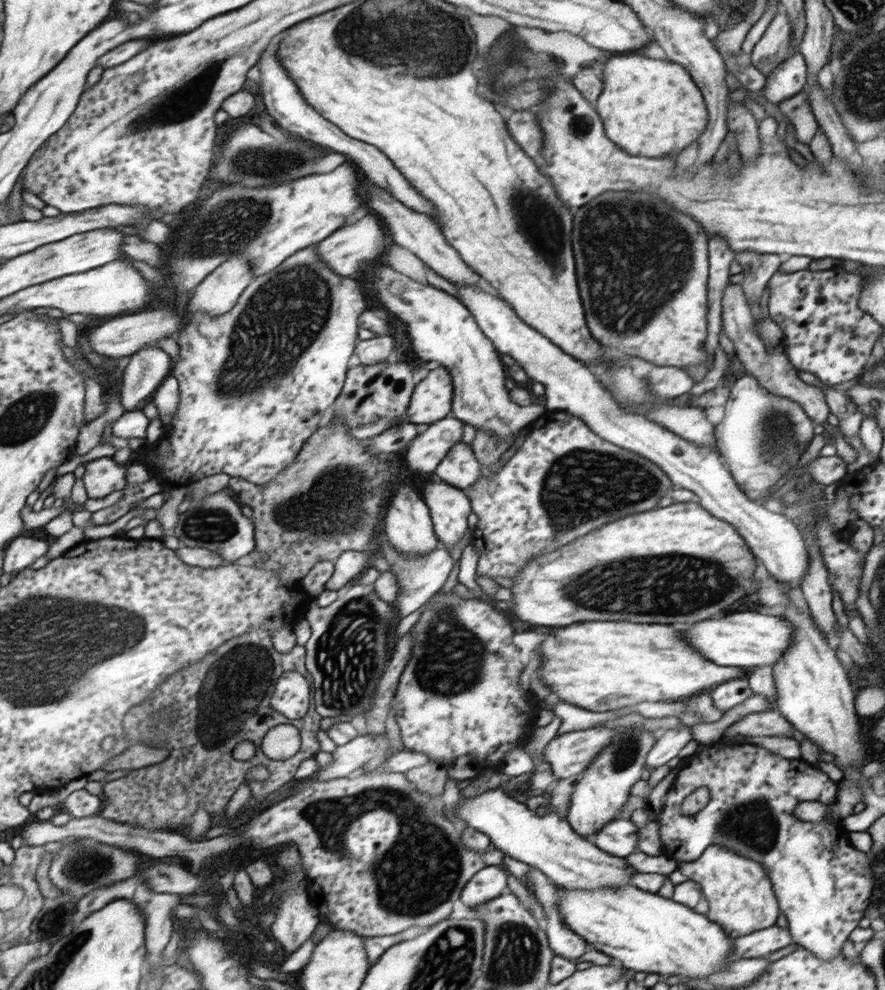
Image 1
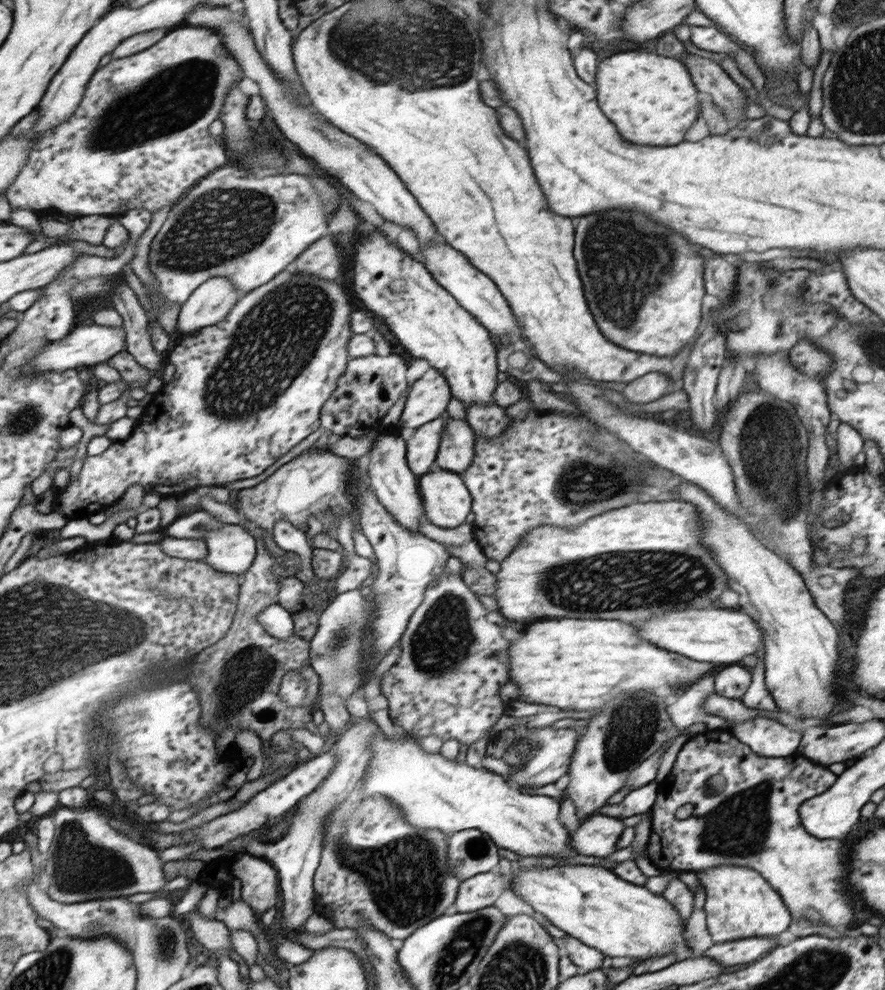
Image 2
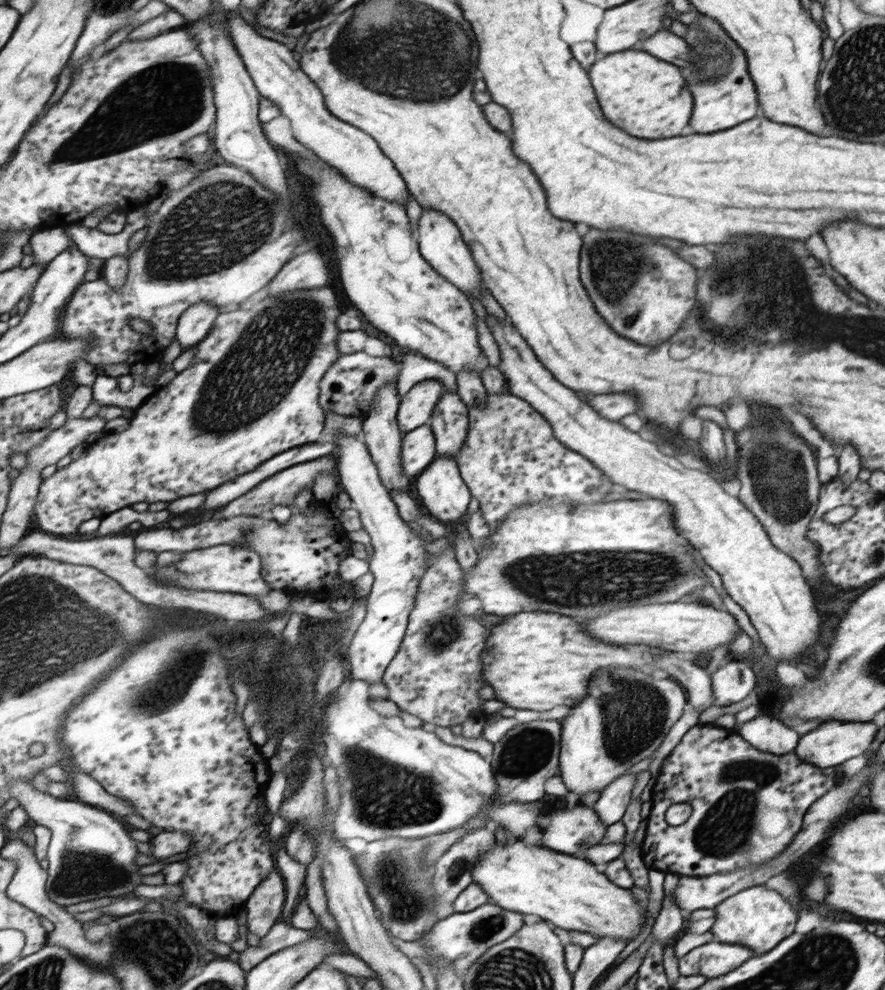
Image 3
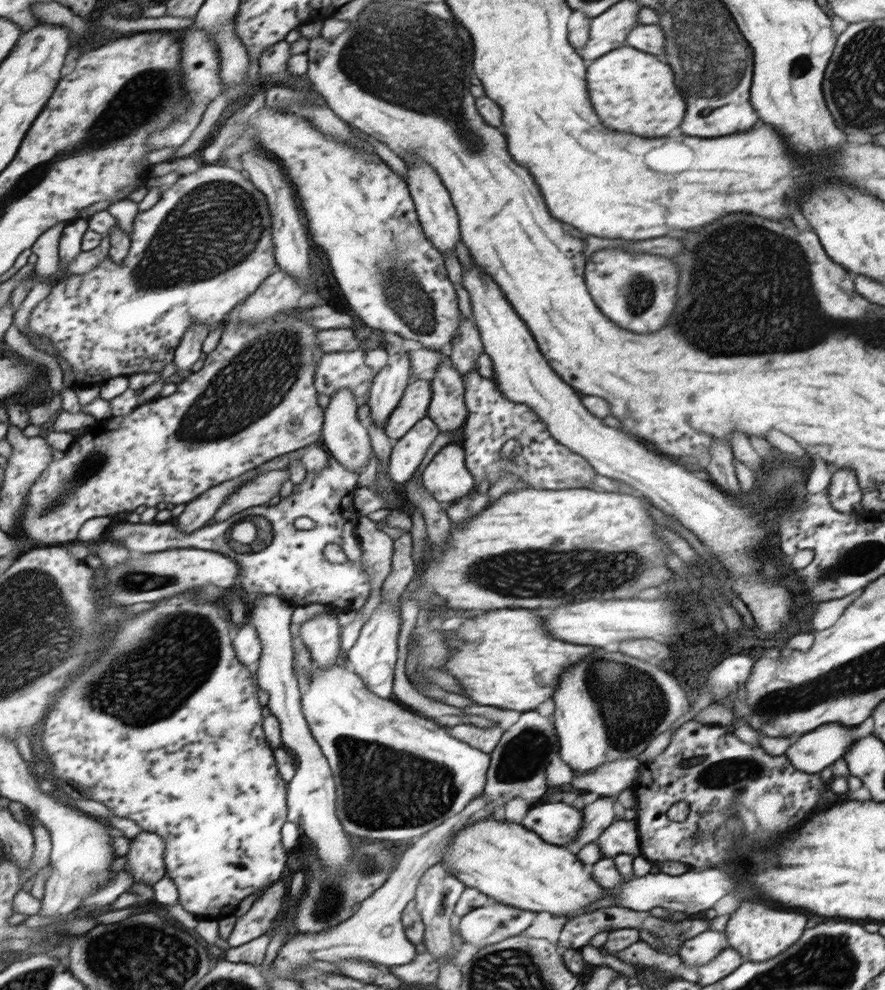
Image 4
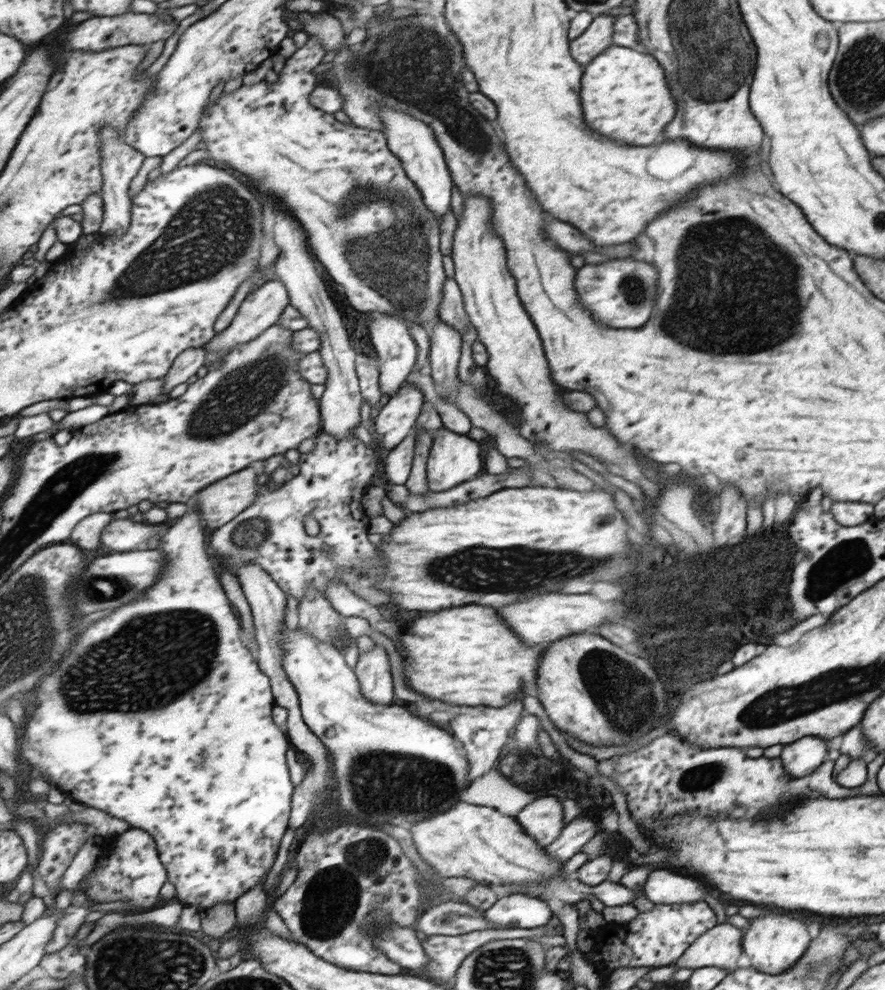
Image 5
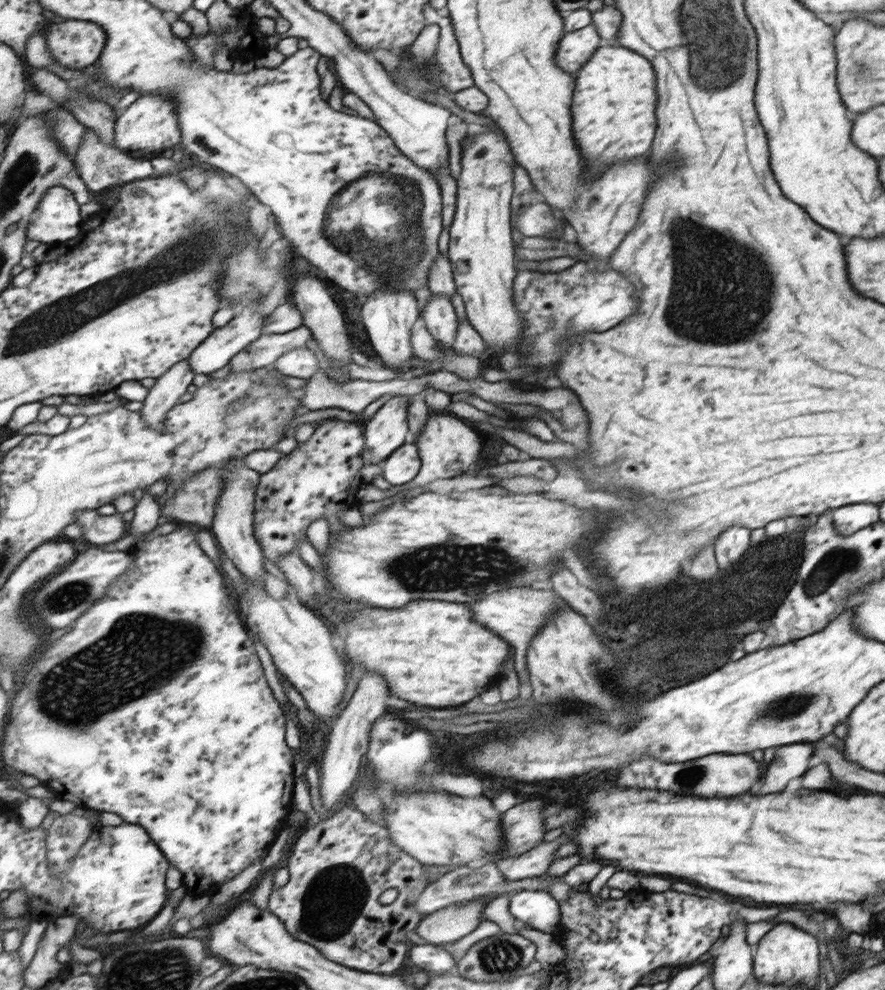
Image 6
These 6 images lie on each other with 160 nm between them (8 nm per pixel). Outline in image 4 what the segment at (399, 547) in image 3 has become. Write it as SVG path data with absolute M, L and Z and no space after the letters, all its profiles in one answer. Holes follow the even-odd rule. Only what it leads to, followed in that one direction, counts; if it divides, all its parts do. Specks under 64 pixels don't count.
M348 388L336 392L331 397L331 401L325 408L325 424L321 445L345 467L345 470L363 470L367 460L369 460L372 444L369 444L365 428L355 418L357 408L355 408L353 397ZM383 596L380 599L374 611L368 616L367 622L363 624L356 641L345 652L343 662L348 664L356 675L360 675L365 686L373 694L382 699L389 699L395 652L397 652L397 632L401 620L399 620L399 612L393 610L393 605L383 601Z

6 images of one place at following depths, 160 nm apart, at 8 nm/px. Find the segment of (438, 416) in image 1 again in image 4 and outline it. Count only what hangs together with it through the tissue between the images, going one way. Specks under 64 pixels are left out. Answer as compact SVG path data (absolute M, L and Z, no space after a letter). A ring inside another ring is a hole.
M416 379L404 389L399 404L384 421L383 430L389 438L401 438L413 425L427 415L431 404L432 387L430 380Z

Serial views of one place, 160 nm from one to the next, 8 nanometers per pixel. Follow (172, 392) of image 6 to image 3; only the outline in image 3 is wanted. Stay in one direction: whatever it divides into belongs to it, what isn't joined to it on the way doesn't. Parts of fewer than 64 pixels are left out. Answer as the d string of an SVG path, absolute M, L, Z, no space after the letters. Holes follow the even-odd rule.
M201 301L190 306L181 315L176 339L183 345L184 350L198 346L208 337L221 312L225 312L225 310L210 302Z

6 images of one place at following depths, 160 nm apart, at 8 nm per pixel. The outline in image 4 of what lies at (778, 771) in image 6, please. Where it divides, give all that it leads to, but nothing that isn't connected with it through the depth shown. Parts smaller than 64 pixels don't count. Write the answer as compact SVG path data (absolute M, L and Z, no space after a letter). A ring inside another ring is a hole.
M829 724L821 726L821 730L803 734L795 744L787 748L785 756L793 758L793 766L805 774L821 773L831 762L839 760L853 742L853 728Z

